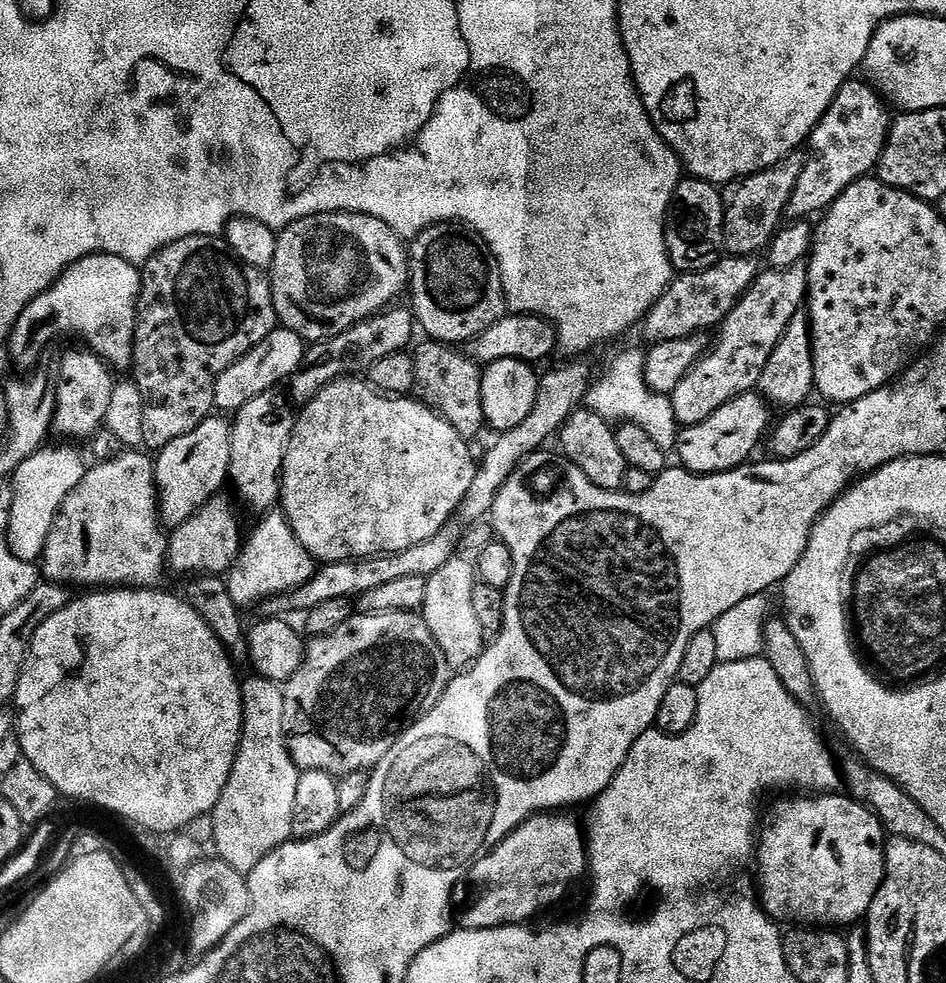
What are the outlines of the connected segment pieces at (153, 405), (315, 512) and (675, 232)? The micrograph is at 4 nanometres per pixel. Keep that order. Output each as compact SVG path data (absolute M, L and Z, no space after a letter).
M187 236L167 244L142 265L130 372L134 374L145 407L142 444L148 450L170 446L174 438L190 434L194 426L213 415L214 386L220 375L278 327L271 279L261 269L243 264L223 247L215 248L212 244L215 243L206 242L202 236Z
M341 378L324 387L309 404L303 405L302 411L297 415L296 429L292 431L284 459L284 471L280 477L279 503L298 542L306 548L316 562L329 564L353 560L359 556L377 556L383 552L397 552L406 550L410 546L418 546L418 542L426 542L426 538L434 538L438 530L445 528L459 513L460 504L466 498L466 490L470 490L470 482L474 482L476 465L477 461L470 458L468 441L460 437L458 430L454 430L450 422L446 422L438 413L421 404L419 399L397 398L377 392L364 378Z
M689 175L681 179L664 226L664 241L668 247L668 257L677 273L700 272L717 259L724 248L724 198L721 189L709 180L700 180Z

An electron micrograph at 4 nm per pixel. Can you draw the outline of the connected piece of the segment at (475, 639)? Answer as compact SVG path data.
M460 559L446 562L446 566L434 570L434 574L428 577L426 602L422 609L430 634L434 634L438 646L442 646L442 654L446 654L448 667L453 670L471 668L486 647L486 637L473 605L474 586L478 583L476 565L471 559Z

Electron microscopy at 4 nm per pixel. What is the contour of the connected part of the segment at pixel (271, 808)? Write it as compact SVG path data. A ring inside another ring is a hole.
M252 674L241 681L241 692L243 734L234 769L211 815L215 826L215 853L232 869L247 876L266 854L293 837L294 801L301 771L292 760L284 738L283 687L277 681Z

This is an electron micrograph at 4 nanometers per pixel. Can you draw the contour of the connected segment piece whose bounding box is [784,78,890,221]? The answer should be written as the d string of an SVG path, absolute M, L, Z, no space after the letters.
M853 78L845 82L834 94L834 102L822 114L822 118L812 128L806 141L806 155L804 157L804 169L802 178L798 178L798 186L794 186L794 194L790 194L790 202L784 211L789 221L805 220L823 214L828 207L835 202L856 180L863 180L869 175L868 172L880 163L880 154L884 149L884 142L888 137L890 127L889 105L883 96L868 83L864 78Z

